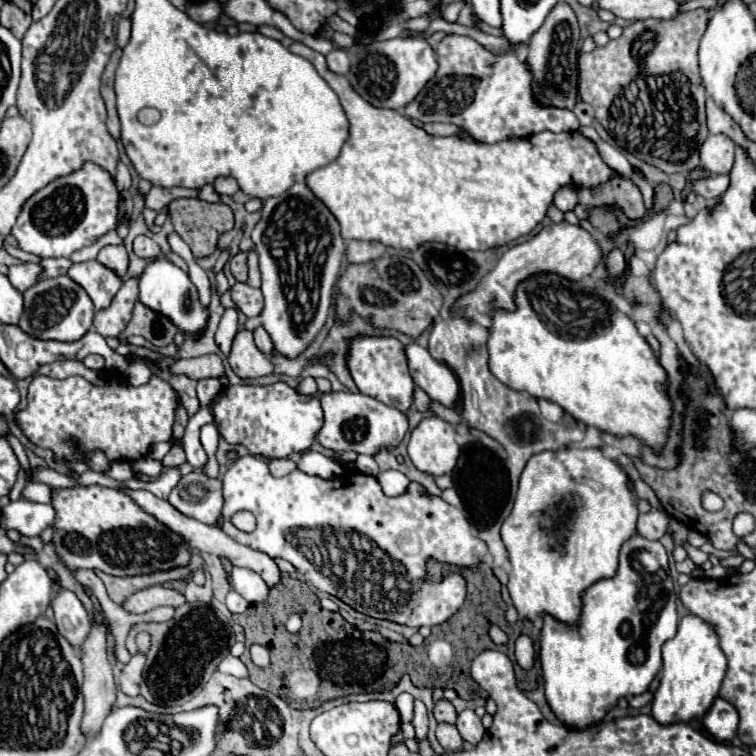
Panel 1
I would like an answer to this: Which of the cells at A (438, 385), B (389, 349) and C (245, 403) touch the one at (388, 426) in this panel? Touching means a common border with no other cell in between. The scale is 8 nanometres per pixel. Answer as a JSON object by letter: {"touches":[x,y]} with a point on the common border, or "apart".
{"A":"apart","B":{"touches":[382,402]},"C":{"touches":[323,418]}}

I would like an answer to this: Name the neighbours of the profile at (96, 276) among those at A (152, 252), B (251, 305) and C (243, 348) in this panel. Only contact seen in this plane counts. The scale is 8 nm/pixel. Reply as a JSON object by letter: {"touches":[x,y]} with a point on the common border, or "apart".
{"A":"apart","B":"apart","C":"apart"}

